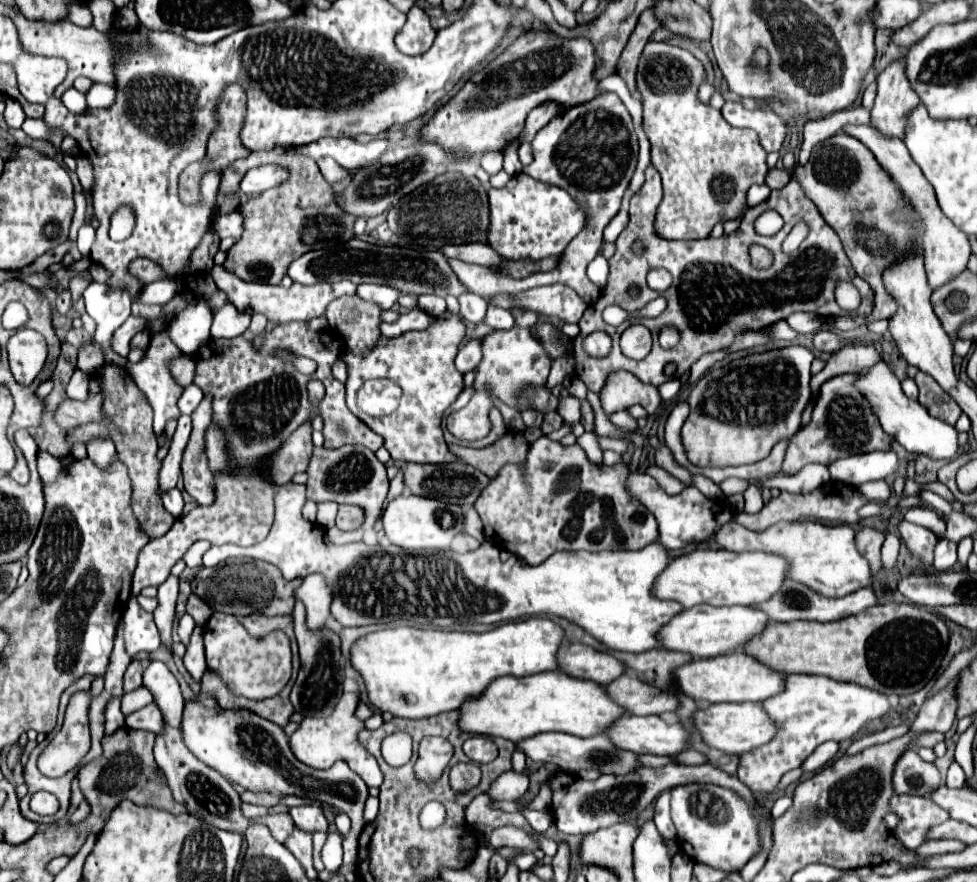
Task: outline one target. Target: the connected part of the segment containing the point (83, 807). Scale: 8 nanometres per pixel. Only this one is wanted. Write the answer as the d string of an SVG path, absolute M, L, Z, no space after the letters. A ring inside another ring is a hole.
M82 801L80 807L68 817L68 825L78 825L78 823L82 823L88 815L90 815L90 805L88 805L88 801Z

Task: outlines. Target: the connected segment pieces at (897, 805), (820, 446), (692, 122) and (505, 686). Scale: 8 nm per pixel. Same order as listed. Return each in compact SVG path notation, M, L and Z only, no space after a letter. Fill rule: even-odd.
M892 795L890 811L900 819L900 823L892 829L892 835L906 847L916 849L924 843L924 833L928 827L938 825L948 819L948 813L940 809L930 797L918 795Z
M838 375L820 387L822 393L814 405L812 421L806 427L802 427L788 443L782 473L794 475L808 463L828 465L828 461L850 457L856 453L892 447L894 439L880 429L880 423L876 421L876 415L872 413L868 401L864 401L864 397L860 397L860 393L856 391L854 377L856 375Z
M648 41L636 69L636 87L644 105L644 131L652 143L652 165L662 175L664 199L656 213L656 231L664 239L700 239L708 237L716 223L738 219L744 213L744 199L754 183L764 183L768 173L766 151L750 129L728 125L722 113L700 103L698 87L704 83L706 71L702 63L688 51L670 43Z
M544 671L528 677L498 677L478 697L468 697L460 707L458 727L470 735L502 737L508 741L522 741L536 733L560 731L576 737L592 737L602 733L624 709L616 705L602 685L574 679L562 671Z

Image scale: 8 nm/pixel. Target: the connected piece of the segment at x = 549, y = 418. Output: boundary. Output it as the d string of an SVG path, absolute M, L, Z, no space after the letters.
M556 411L544 415L544 423L542 423L542 431L544 431L544 433L556 431L556 429L560 429L560 427L562 427L562 417L556 415Z

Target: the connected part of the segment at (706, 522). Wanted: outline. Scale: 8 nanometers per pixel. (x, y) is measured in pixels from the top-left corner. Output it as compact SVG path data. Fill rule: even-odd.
M632 473L626 481L626 489L632 497L636 497L654 517L658 523L658 531L660 531L660 543L670 551L678 551L684 545L690 543L700 543L706 541L708 537L712 537L714 529L720 525L720 521L716 519L716 511L720 513L720 505L716 505L714 501L706 499L694 485L686 487L682 493L678 495L666 495L660 485L648 477L646 473Z

